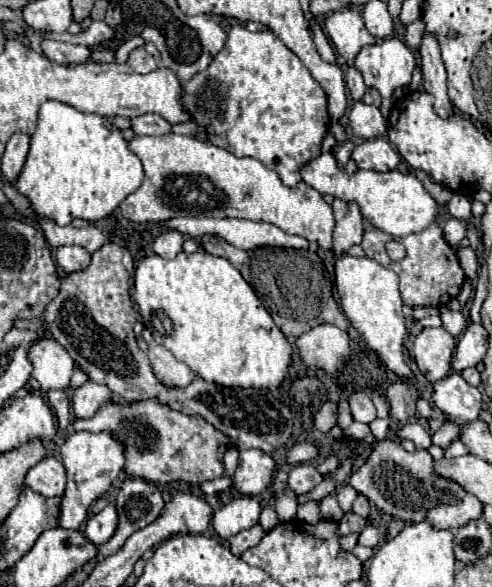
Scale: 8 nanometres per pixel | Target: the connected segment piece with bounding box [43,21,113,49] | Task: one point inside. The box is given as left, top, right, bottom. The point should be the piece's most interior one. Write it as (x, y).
(99, 31)

